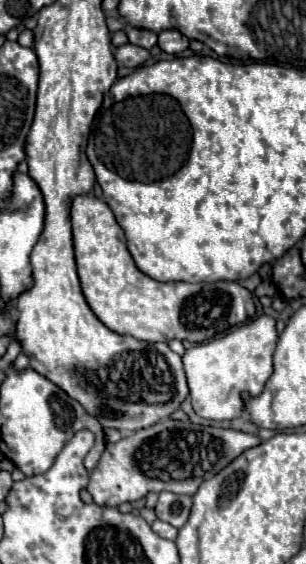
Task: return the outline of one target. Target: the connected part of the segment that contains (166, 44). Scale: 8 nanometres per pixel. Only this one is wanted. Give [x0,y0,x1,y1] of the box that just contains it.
[159,31,189,53]

